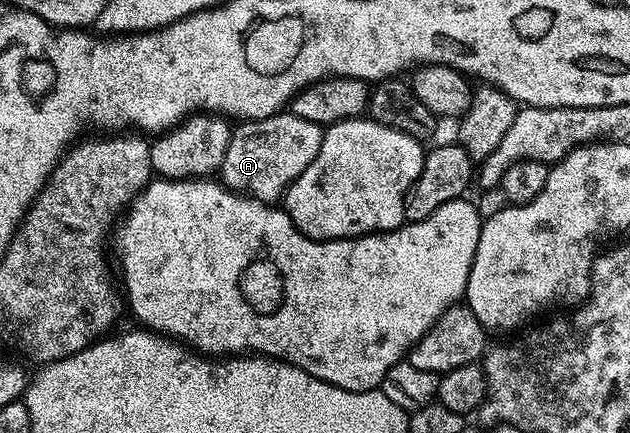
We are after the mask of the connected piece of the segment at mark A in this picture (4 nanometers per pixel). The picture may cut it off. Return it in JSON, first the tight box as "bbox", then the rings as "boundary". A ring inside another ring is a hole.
{"bbox":[219,113,322,204],"boundary":[[[278,113],[266,119],[242,122],[232,128],[229,136],[227,153],[223,153],[219,172],[220,182],[228,190],[244,193],[250,199],[276,204],[289,184],[296,181],[311,161],[315,161],[322,134],[322,124],[303,121],[303,117],[295,117],[292,113]]]}

